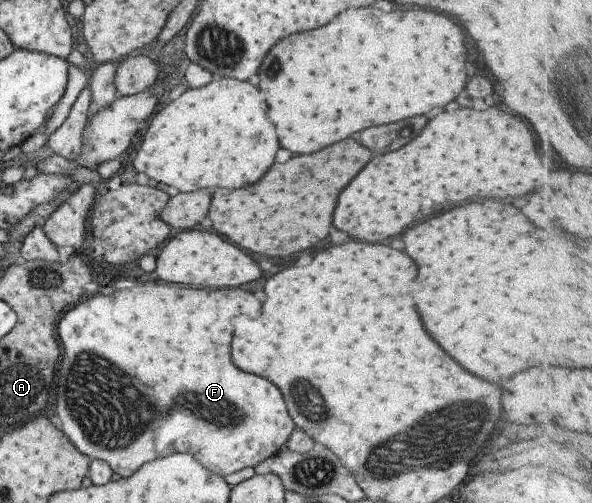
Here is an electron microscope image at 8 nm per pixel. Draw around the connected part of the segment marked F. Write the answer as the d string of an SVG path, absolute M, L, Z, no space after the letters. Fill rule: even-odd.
M156 281L148 285L146 283L134 285L132 289L112 291L110 295L100 295L100 297L94 295L94 297L88 297L86 301L76 302L61 315L55 325L57 341L62 347L62 357L60 357L60 369L58 369L58 379L56 379L54 409L62 423L60 425L62 433L70 439L70 443L74 443L74 447L78 447L82 455L106 461L110 469L120 477L132 475L144 461L164 457L170 453L178 453L178 451L194 455L194 459L198 459L202 467L206 467L212 473L222 473L222 475L236 473L244 467L254 469L259 463L276 455L279 452L278 449L285 445L295 425L286 413L286 405L282 401L280 391L270 381L260 379L256 375L248 375L230 363L230 357L228 357L228 345L230 345L230 335L232 335L230 319L236 315L258 317L260 303L248 291L242 291L242 289L194 289L194 287L182 287L180 284L156 283Z

